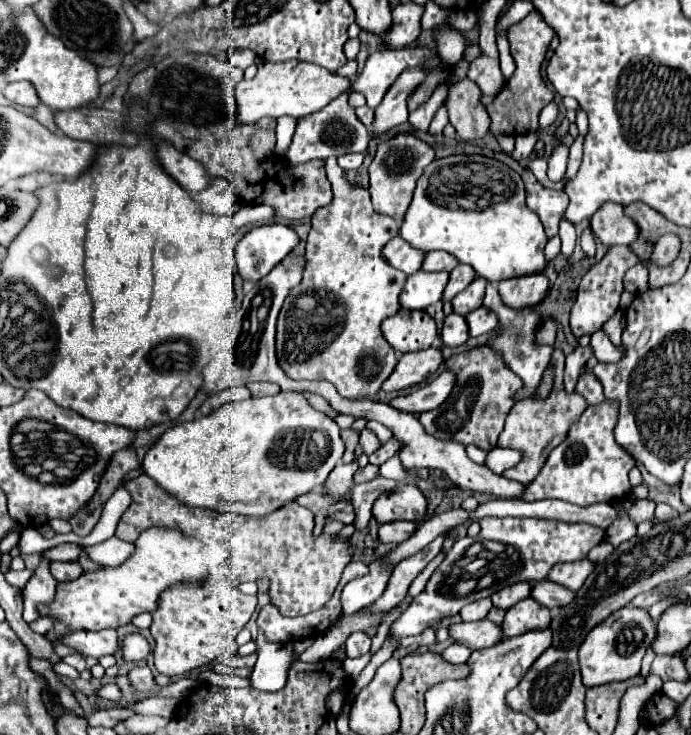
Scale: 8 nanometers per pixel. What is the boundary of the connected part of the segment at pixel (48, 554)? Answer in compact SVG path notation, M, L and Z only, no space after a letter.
M57 545L57 547L41 553L41 557L51 559L51 561L77 561L79 553L81 553L81 549L77 545Z

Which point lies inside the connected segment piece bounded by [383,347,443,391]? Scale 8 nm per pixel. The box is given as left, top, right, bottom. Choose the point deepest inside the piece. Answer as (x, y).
(413, 368)

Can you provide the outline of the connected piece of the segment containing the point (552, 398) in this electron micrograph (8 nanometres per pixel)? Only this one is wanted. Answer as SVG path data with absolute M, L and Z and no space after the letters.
M555 349L549 361L551 369L553 369L553 389L545 399L533 397L533 399L523 399L517 401L515 407L509 411L507 421L505 421L505 429L499 435L497 445L499 447L511 447L511 449L519 449L523 451L523 461L517 463L515 467L503 471L503 477L519 481L519 483L529 483L531 479L535 479L535 475L543 469L549 453L565 441L567 431L573 423L579 421L579 417L583 415L583 411L587 409L587 401L583 395L579 393L565 393L563 389L563 378L565 370L565 355L561 349Z

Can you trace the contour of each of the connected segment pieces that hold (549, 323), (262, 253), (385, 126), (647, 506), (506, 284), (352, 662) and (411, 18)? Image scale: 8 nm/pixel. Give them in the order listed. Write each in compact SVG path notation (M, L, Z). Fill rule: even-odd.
M551 317L545 323L541 323L541 329L535 335L535 343L537 345L555 345L555 337L557 337L557 321Z
M259 225L247 231L235 249L237 273L243 281L257 283L265 277L295 245L299 243L297 233L283 225Z
M415 67L411 71L403 71L403 75L395 81L395 85L385 93L381 105L375 109L375 119L371 125L371 135L377 137L381 133L387 133L395 125L401 125L407 121L407 95L425 79L427 71L421 67Z
M637 499L637 501L629 507L627 517L629 517L635 525L639 525L639 523L643 523L643 521L651 521L653 525L659 523L659 519L657 519L657 515L655 515L655 503L651 503L649 499Z
M543 273L515 277L499 283L499 295L503 303L511 309L535 307L545 299L547 291L549 291L549 279Z
M367 653L367 655L361 655L361 657L357 657L357 659L345 659L343 661L343 671L347 673L347 677L353 681L353 679L357 679L357 675L365 669L365 665L369 663L369 659L371 659L371 655Z
M413 1L397 5L391 11L391 15L393 15L391 27L381 37L383 49L393 51L393 49L403 49L403 47L411 45L421 33L421 25L419 25L421 13L423 13L423 5L417 5Z

